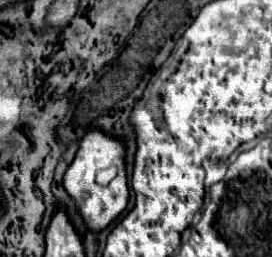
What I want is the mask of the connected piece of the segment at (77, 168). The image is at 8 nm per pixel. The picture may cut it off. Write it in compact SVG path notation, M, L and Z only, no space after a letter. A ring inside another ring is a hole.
M91 129L91 133L87 133L81 141L81 147L79 147L75 159L65 173L63 185L65 185L67 193L75 199L89 229L93 229L93 231L105 229L127 207L127 199L129 199L127 171L125 171L125 145L117 137L111 137L111 135L103 133L101 129ZM105 167L119 167L119 173L107 185L97 185L95 175L97 175L97 171L101 171Z

